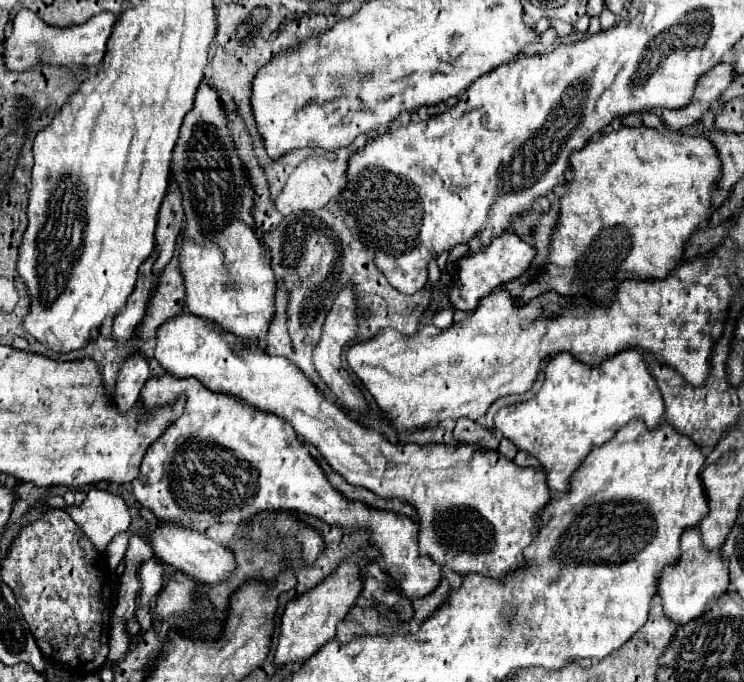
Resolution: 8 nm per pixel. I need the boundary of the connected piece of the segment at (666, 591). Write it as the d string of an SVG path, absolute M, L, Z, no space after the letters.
M690 528L680 538L680 560L678 564L664 566L658 584L656 584L656 596L660 598L660 606L668 620L674 624L686 624L698 616L702 616L710 606L716 602L720 594L728 588L728 568L720 560L720 550L704 550L702 540L696 528Z

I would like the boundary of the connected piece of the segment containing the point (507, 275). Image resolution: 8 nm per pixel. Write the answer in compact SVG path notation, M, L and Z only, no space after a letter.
M506 232L490 242L488 248L480 250L478 254L468 254L458 262L458 274L456 274L456 284L450 284L450 300L454 308L464 310L464 312L474 312L480 304L480 300L490 294L494 288L520 278L524 272L530 270L534 260L534 246L524 242L520 236L514 232Z

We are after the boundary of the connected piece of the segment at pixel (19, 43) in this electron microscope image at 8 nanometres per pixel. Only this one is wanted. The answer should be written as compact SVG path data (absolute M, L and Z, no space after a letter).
M20 10L16 16L16 22L12 26L12 34L4 42L4 62L10 70L18 70L18 72L32 70L34 66L38 66L40 60L42 60L42 64L64 66L64 68L98 66L104 58L106 40L112 32L114 22L116 22L116 16L110 12L108 14L104 12L104 14L90 18L88 22L84 22L80 26L58 28L58 26L48 26L30 10Z

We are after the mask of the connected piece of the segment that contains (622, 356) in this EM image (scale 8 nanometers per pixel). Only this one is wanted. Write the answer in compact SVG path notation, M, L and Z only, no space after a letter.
M628 348L594 368L582 364L570 352L556 354L546 366L546 380L542 390L532 400L498 410L498 414L494 416L494 426L498 432L502 432L504 438L514 442L518 450L524 450L538 458L542 468L548 472L550 490L556 494L564 494L568 492L570 478L574 476L578 466L582 466L590 450L612 440L612 436L634 418L642 420L650 430L658 428L658 424L664 420L664 400L644 356L636 348Z

